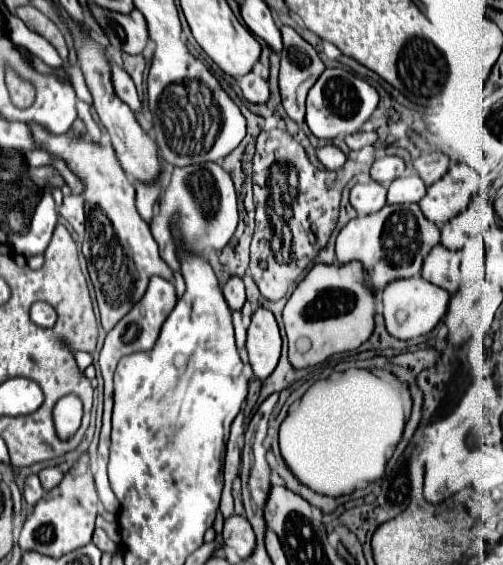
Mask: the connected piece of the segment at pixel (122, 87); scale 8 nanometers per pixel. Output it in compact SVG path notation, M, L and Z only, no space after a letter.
M111 65L111 69L113 69L113 85L115 85L115 93L117 93L117 96L122 101L125 101L133 112L141 111L141 101L139 95L137 95L135 83L129 77L129 73L125 73L117 65Z

